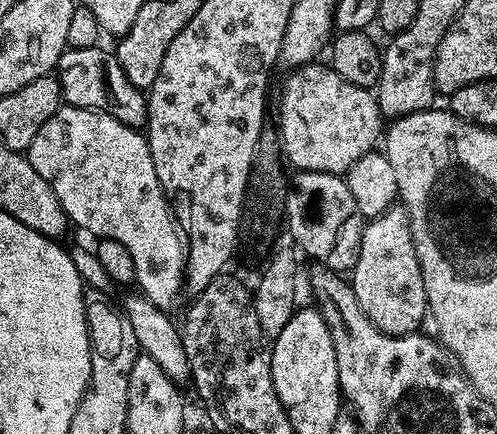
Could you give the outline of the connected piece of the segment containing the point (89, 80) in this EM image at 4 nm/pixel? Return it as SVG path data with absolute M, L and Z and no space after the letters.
M102 46L93 47L72 47L64 50L59 59L57 68L57 78L59 81L59 94L62 102L69 107L88 107L91 111L103 111L106 115L111 115L117 121L125 125L139 129L147 122L147 96L140 88L135 87L125 77L121 65L115 60L114 54L110 50L102 51Z

